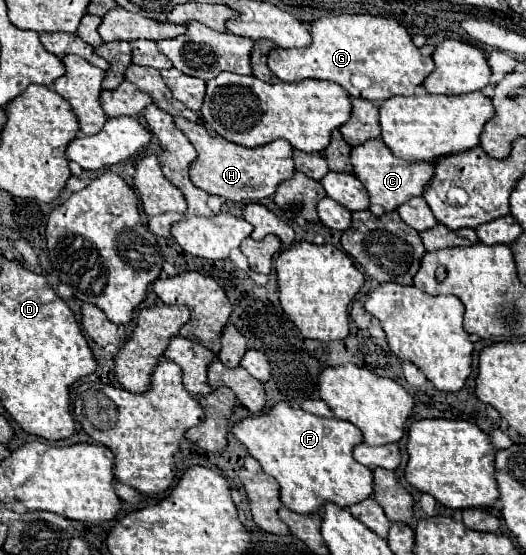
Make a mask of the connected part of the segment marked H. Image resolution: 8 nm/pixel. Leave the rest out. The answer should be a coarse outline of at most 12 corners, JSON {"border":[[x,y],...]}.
{"border":[[183,117],[199,157],[189,173],[235,203],[271,197],[295,173],[277,139],[241,147]]}

